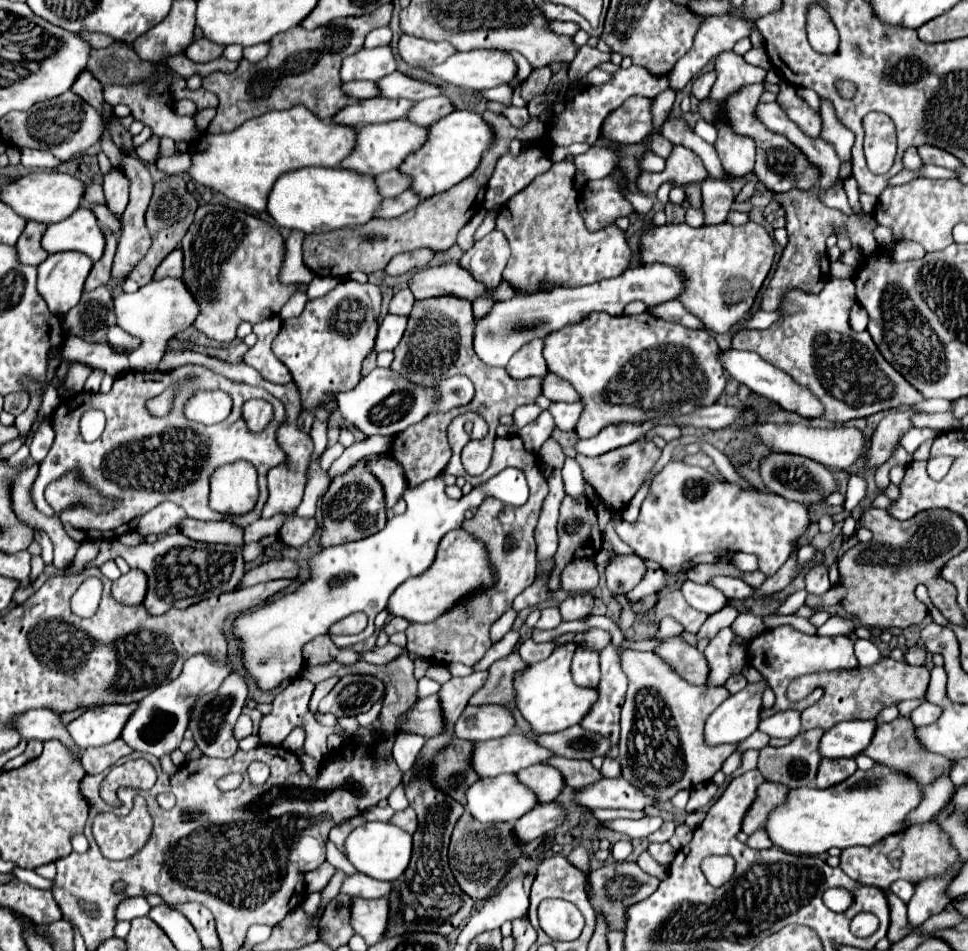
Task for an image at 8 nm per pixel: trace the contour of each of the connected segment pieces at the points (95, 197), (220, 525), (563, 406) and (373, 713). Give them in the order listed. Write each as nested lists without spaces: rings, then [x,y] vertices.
[[[91,184],[91,186],[87,186],[87,190],[85,190],[85,196],[83,196],[81,204],[83,204],[83,206],[87,206],[87,204],[91,204],[91,202],[101,202],[101,204],[105,204],[105,200],[103,200],[103,188],[101,188],[101,184]]]
[[[185,518],[181,520],[181,534],[199,540],[206,544],[233,544],[239,546],[243,543],[244,530],[235,526],[229,520],[195,520],[195,518]]]
[[[551,402],[547,410],[555,418],[555,426],[559,430],[573,430],[579,420],[581,404],[579,402]]]
[[[384,696],[379,698],[375,704],[373,704],[371,710],[367,713],[361,713],[356,716],[358,723],[362,727],[367,727],[371,725],[379,716],[381,709],[382,709],[382,704],[383,704]]]

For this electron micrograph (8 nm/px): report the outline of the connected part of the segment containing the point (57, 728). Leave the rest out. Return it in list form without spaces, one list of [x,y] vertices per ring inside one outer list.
[[[53,708],[29,710],[23,716],[17,716],[15,726],[19,728],[19,734],[25,740],[59,738],[71,750],[73,756],[78,758],[80,750],[73,744],[73,740],[67,736],[67,730],[61,722],[61,712],[55,712]]]

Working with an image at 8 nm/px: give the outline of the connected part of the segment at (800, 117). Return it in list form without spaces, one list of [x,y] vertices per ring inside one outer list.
[[[787,80],[779,82],[779,94],[777,94],[777,104],[785,110],[791,122],[799,126],[803,134],[809,138],[817,138],[821,132],[821,116],[815,114],[805,100],[801,100],[795,92],[795,86],[791,86]]]

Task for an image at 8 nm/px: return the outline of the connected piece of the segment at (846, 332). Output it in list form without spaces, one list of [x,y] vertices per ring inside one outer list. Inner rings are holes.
[[[831,278],[819,294],[793,288],[783,294],[781,318],[767,330],[741,330],[733,336],[733,348],[753,350],[775,368],[787,372],[797,384],[811,390],[823,404],[823,418],[849,422],[875,412],[911,406],[923,396],[881,356],[869,332],[855,332],[849,326],[849,310],[855,302],[853,280]]]

